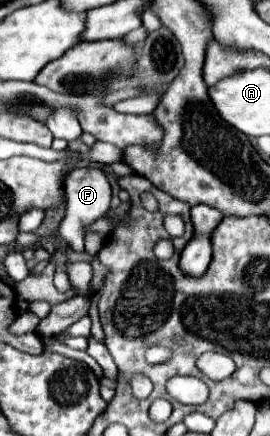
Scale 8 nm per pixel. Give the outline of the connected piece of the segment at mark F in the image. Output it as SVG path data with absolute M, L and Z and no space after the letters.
M78 166L78 168L72 168L64 178L64 196L66 196L66 216L60 224L60 238L74 252L82 252L84 250L86 228L110 210L110 198L112 198L110 182L100 168Z

